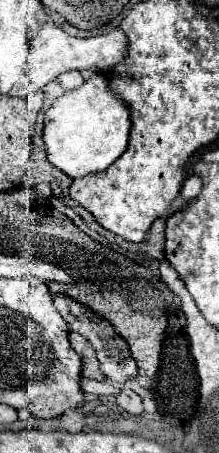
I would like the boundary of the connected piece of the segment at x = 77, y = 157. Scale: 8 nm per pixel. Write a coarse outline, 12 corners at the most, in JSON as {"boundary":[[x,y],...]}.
{"boundary":[[95,73],[45,113],[47,159],[69,177],[107,169],[131,113]]}

